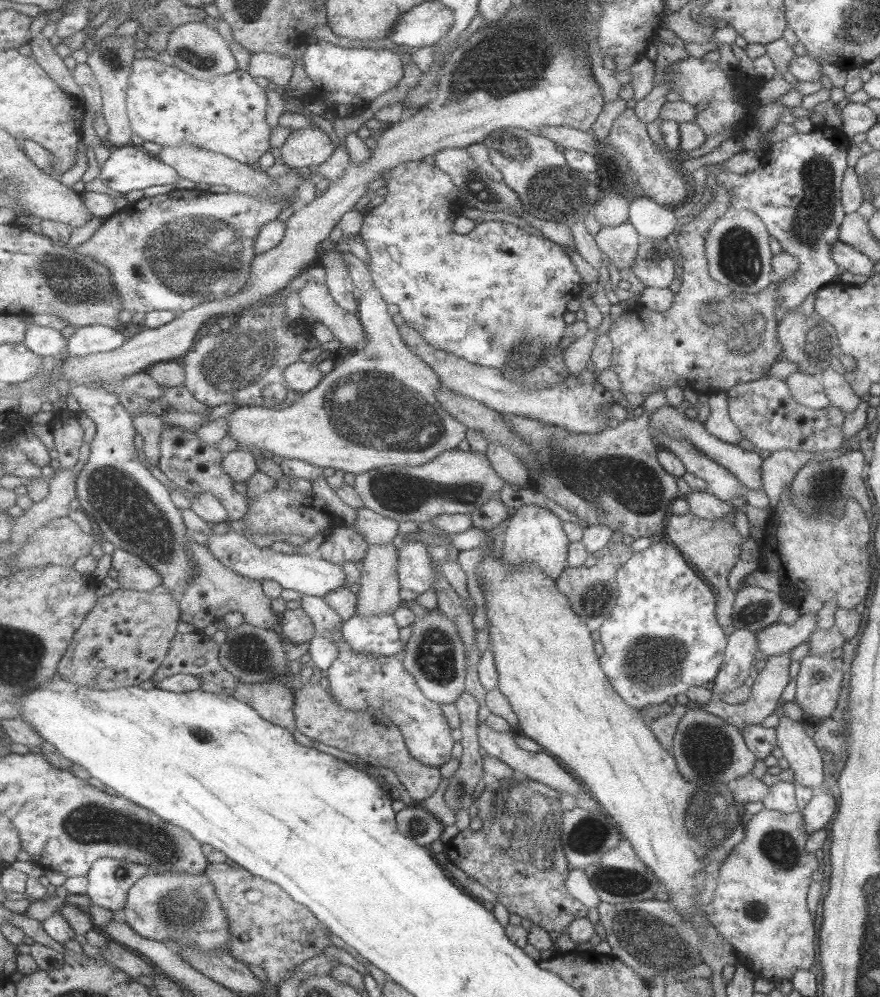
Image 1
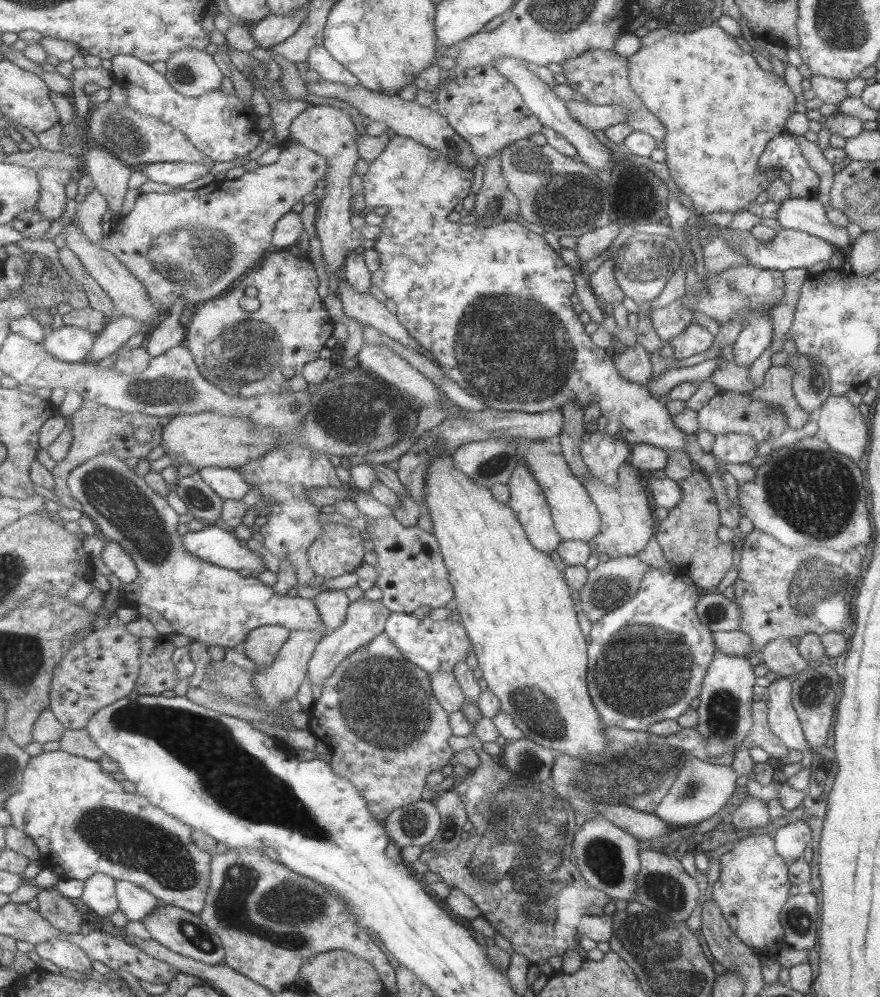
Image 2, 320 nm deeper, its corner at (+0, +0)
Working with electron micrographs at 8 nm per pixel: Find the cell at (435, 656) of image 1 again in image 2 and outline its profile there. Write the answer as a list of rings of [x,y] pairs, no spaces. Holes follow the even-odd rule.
[[[454,672],[431,674],[434,693],[445,710],[451,713],[461,711],[466,703],[466,694]]]

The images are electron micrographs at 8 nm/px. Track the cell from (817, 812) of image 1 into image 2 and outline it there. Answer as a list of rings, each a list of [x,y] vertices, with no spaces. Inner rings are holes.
[[[797,820],[774,830],[772,839],[775,852],[789,865],[802,856],[812,836],[805,821]]]

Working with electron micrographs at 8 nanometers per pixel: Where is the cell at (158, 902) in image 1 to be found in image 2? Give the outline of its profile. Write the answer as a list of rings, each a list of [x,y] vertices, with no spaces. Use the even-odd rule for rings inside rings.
[[[118,881],[116,894],[120,898],[120,910],[129,921],[142,921],[161,904],[161,900],[151,892],[129,881]]]

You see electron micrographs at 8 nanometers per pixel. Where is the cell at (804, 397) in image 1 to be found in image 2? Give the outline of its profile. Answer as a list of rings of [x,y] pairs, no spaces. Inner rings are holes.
[[[725,361],[719,363],[707,379],[721,391],[747,395],[755,390],[748,377],[748,369],[747,366],[737,366],[731,361]]]

